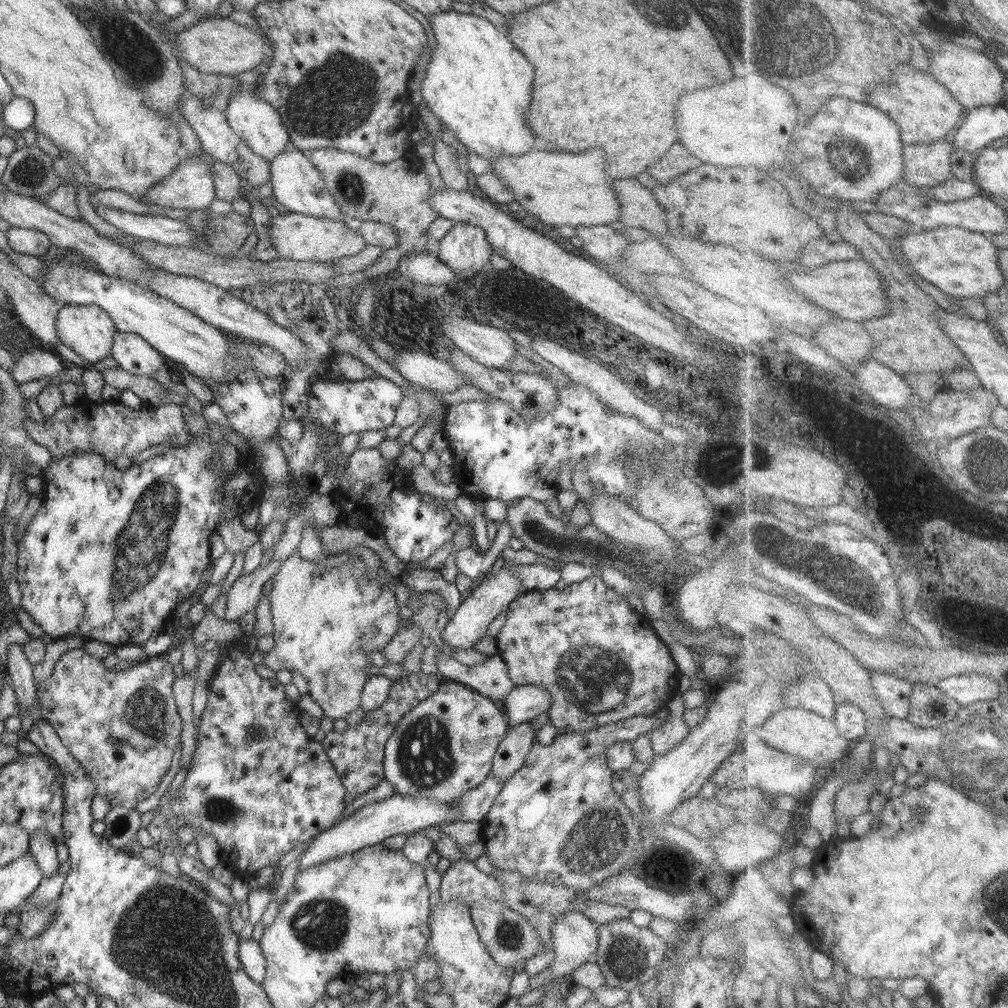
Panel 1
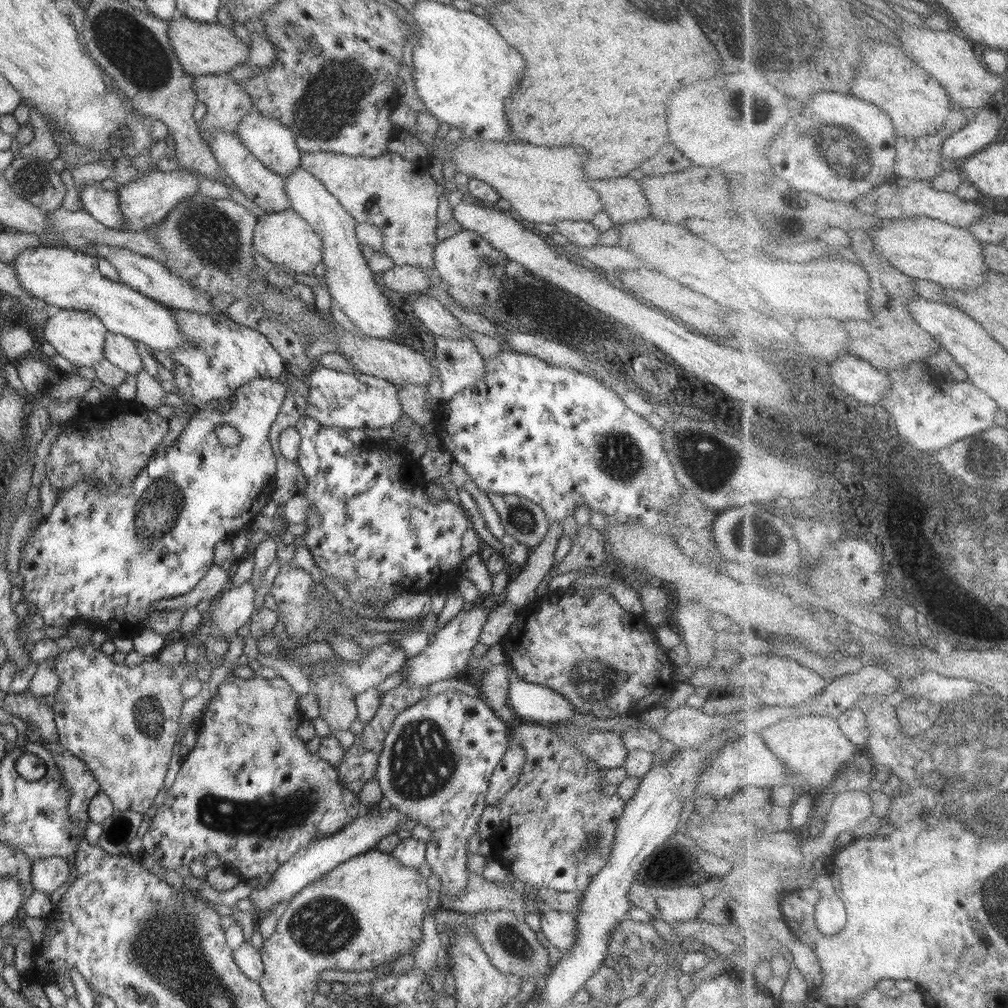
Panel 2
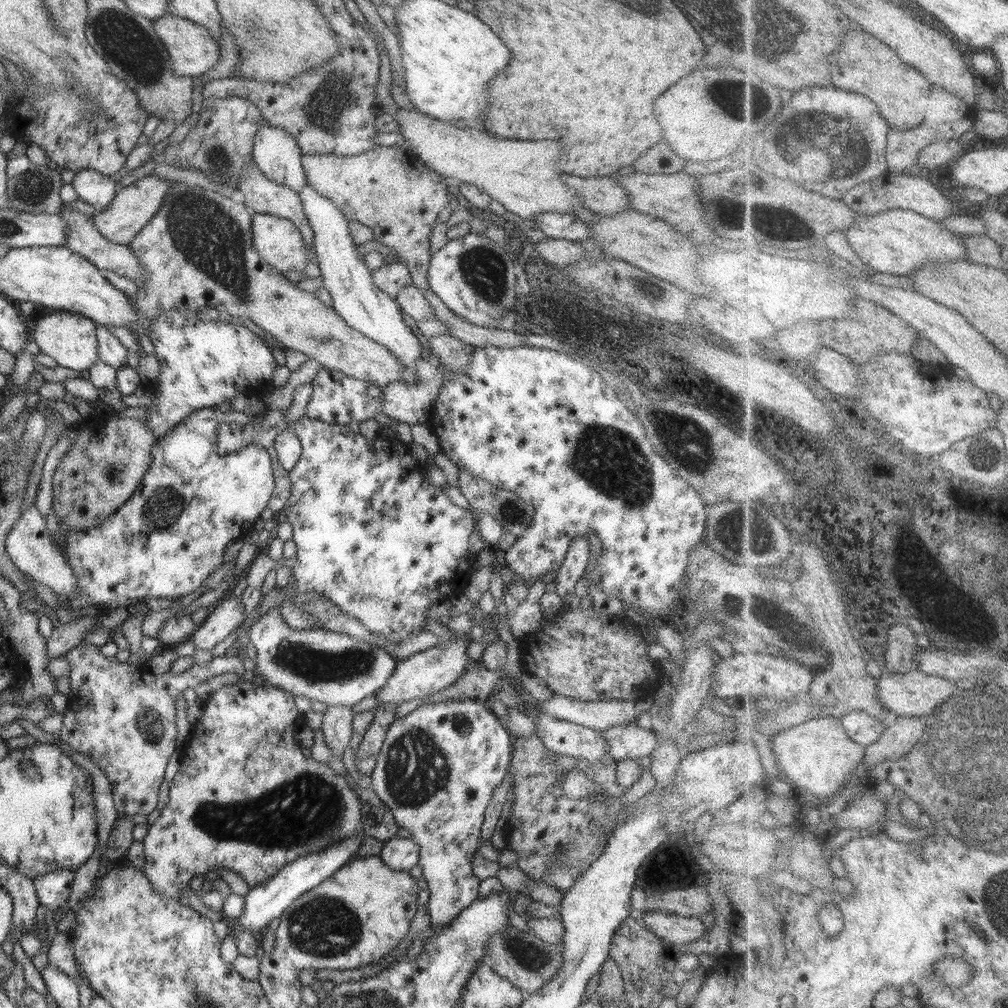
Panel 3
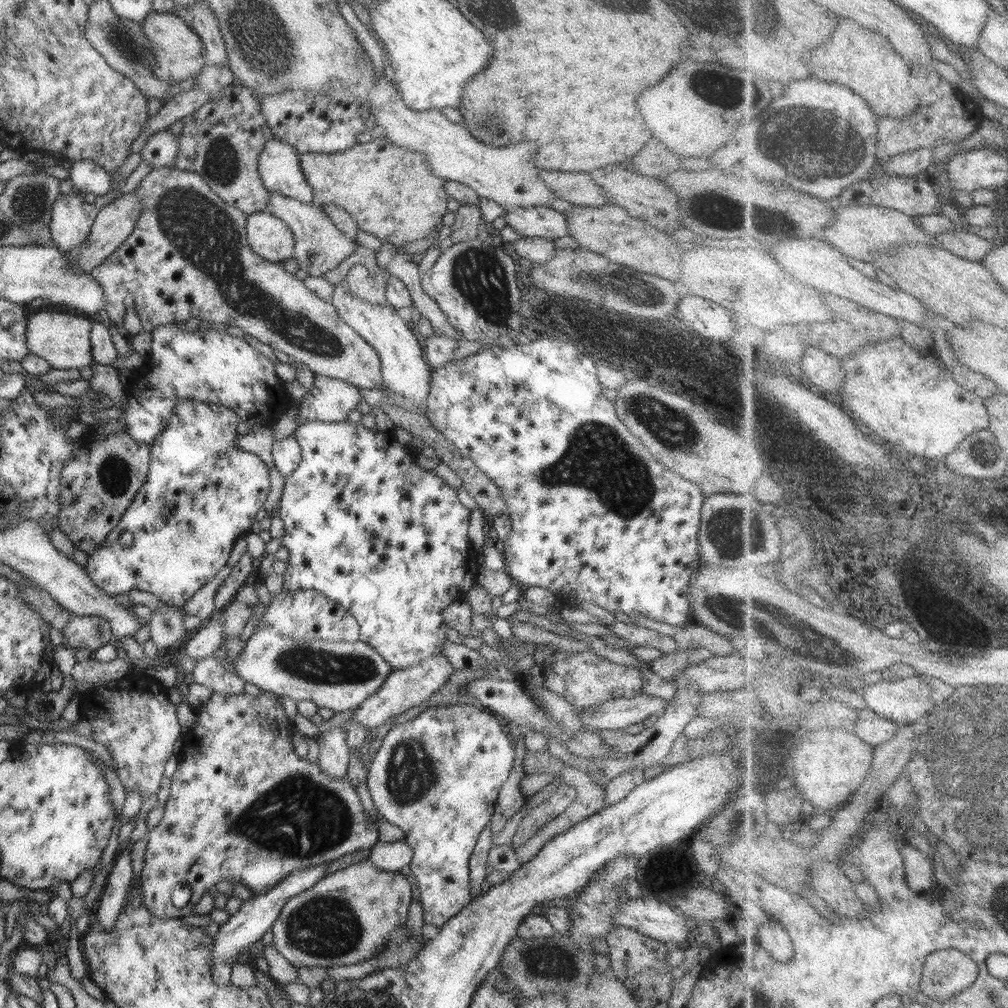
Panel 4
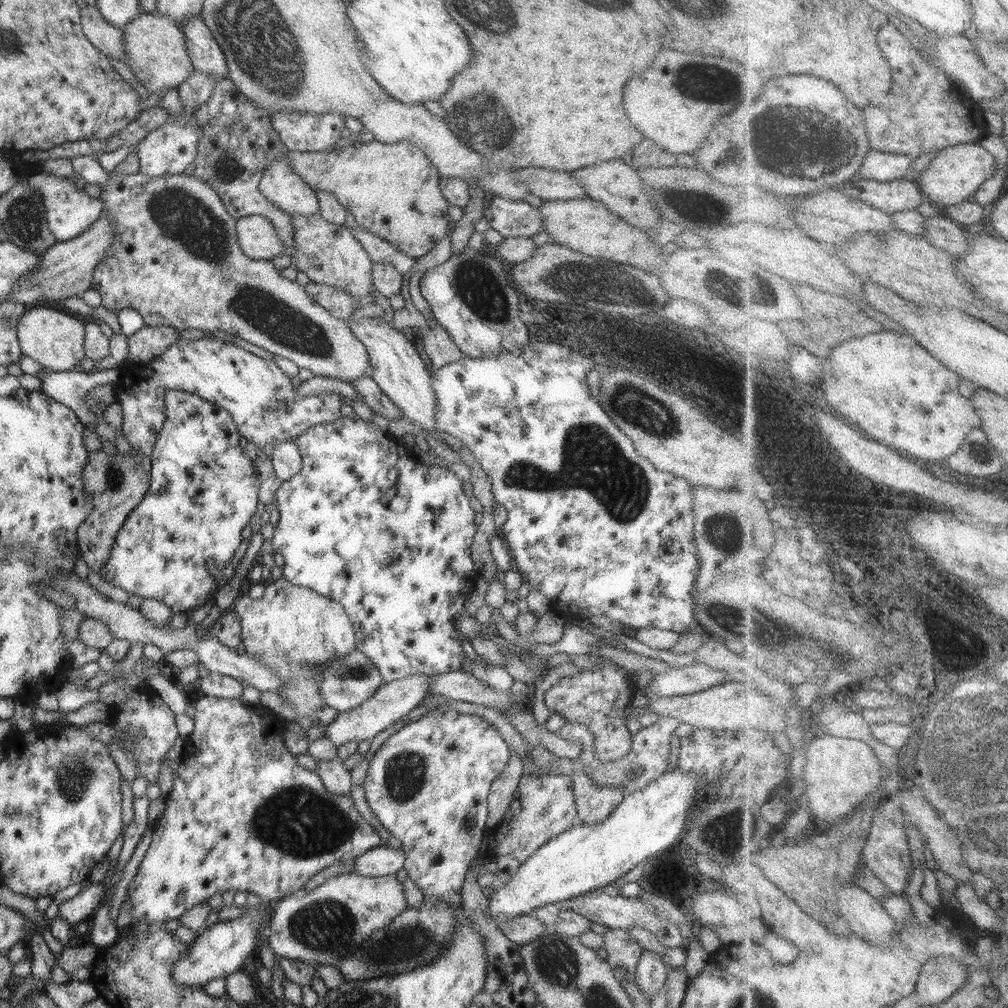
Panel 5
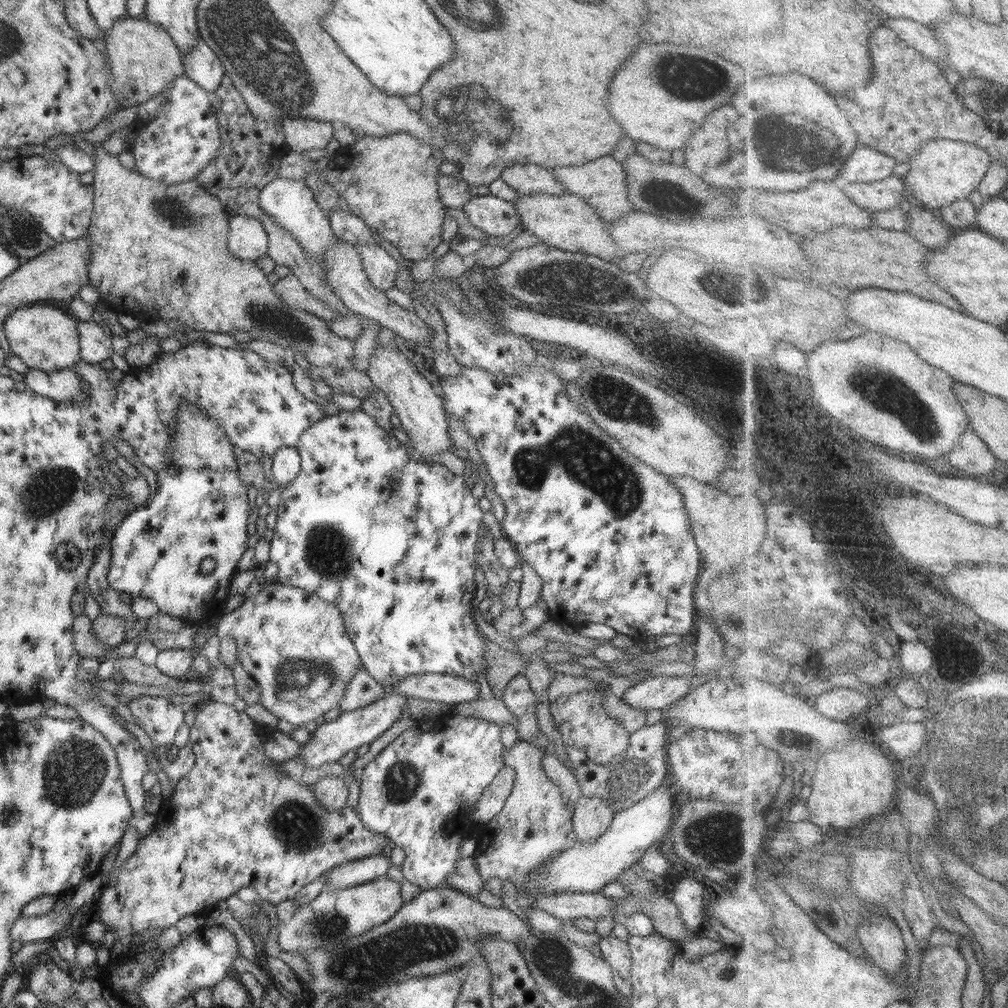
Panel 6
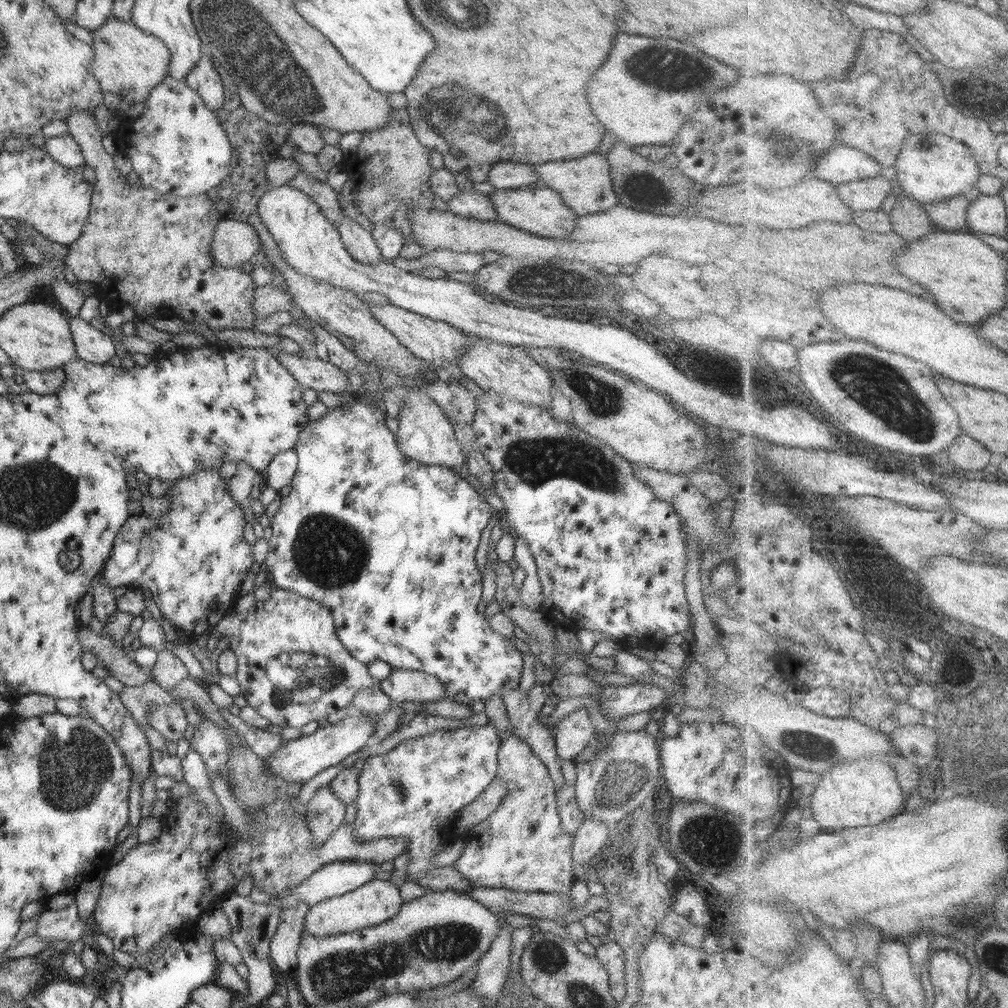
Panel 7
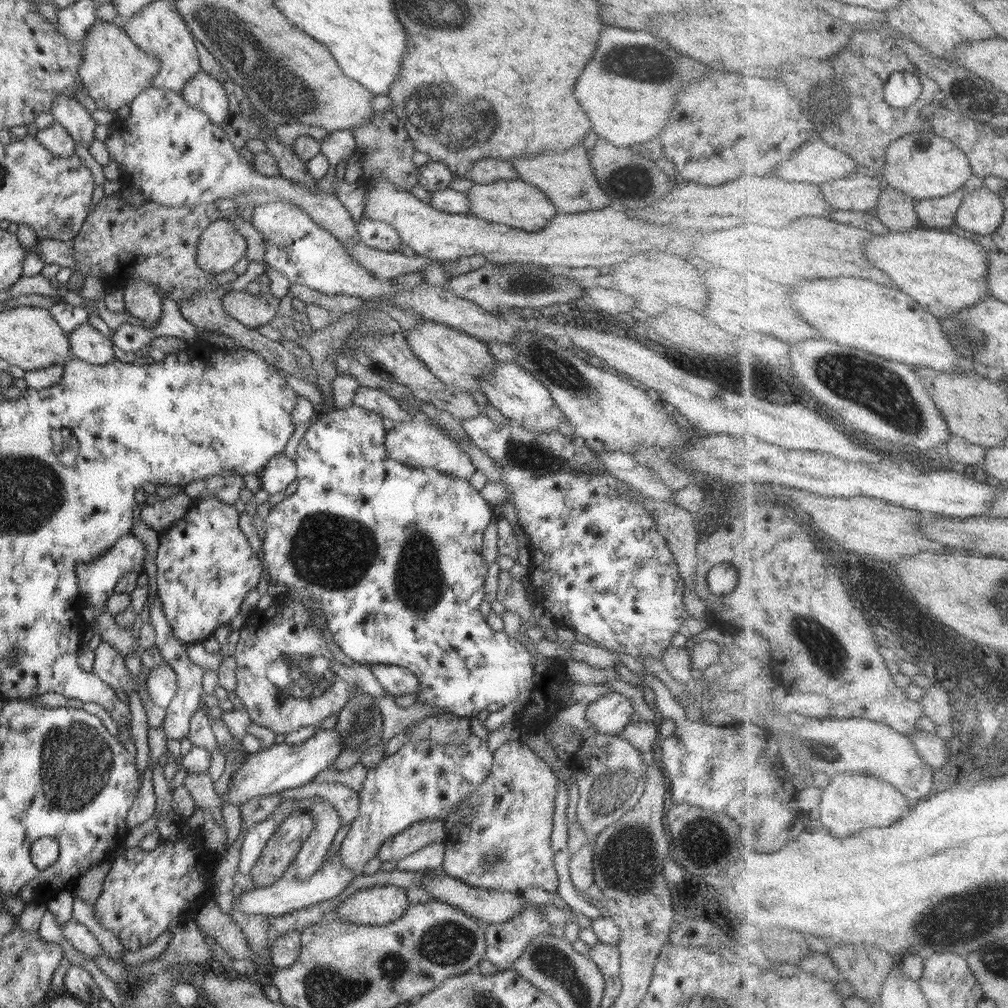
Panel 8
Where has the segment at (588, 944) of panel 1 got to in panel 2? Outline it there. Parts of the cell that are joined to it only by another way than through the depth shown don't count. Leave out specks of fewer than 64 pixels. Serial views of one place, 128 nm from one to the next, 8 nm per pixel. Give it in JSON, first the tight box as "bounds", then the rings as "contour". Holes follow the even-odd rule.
{"bounds":[540,910,578,956],"contour":[[[548,910],[540,914],[540,928],[546,940],[554,945],[566,956],[576,946],[578,940],[578,926],[572,913]]]}

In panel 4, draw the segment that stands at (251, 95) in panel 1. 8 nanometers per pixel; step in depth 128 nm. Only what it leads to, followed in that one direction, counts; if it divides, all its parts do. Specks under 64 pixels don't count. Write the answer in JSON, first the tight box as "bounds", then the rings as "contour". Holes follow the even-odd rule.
{"bounds":[258,137,315,204],"contour":[[[278,137],[271,138],[264,145],[258,159],[258,166],[260,178],[269,193],[279,192],[304,204],[313,204],[315,202],[313,188],[306,182],[300,166],[299,152],[289,144],[282,142]]]}

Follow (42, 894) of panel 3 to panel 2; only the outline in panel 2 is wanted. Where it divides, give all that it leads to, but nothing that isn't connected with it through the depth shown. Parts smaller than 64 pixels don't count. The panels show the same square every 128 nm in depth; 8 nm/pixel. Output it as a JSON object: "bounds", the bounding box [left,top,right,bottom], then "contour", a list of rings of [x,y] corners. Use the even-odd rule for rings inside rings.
{"bounds":[31,858,70,894],"contour":[[[39,858],[32,862],[31,883],[35,890],[51,894],[58,890],[64,882],[68,882],[70,866],[67,859]]]}

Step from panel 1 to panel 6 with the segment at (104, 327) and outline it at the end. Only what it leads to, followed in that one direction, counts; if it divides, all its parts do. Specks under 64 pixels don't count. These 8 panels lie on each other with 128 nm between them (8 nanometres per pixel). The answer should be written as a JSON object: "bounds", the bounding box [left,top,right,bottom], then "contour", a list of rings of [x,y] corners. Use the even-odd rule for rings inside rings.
{"bounds":[4,303,81,372],"contour":[[[34,303],[12,311],[5,318],[4,334],[8,339],[9,350],[21,358],[28,368],[54,372],[69,369],[81,360],[77,321],[75,316],[64,313],[58,307]]]}

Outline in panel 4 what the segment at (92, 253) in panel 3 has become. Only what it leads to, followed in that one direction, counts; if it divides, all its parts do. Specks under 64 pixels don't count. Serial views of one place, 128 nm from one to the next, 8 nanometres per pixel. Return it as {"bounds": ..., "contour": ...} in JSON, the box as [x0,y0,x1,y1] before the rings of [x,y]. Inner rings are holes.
{"bounds":[48,193,99,254],"contour":[[[60,193],[51,208],[48,223],[51,244],[68,254],[87,239],[99,209],[83,194]]]}

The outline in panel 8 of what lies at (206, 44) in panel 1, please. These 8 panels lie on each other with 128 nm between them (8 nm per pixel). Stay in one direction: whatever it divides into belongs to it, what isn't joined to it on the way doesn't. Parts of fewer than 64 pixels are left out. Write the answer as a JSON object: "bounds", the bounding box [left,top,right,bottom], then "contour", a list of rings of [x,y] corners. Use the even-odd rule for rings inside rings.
{"bounds":[78,21,160,113],"contour":[[[96,21],[85,34],[81,43],[83,59],[78,69],[81,84],[90,98],[94,99],[96,109],[116,113],[124,105],[130,105],[137,94],[151,86],[151,80],[160,70],[160,61],[147,54],[132,43],[125,28],[116,22]]]}

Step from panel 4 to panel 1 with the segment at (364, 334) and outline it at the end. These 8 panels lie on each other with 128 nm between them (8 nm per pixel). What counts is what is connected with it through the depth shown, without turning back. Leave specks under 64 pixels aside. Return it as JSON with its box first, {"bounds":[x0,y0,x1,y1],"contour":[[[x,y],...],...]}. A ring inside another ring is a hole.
{"bounds":[270,147,354,225],"contour":[[[289,147],[281,152],[270,162],[270,174],[273,188],[273,195],[277,202],[292,213],[305,214],[314,218],[331,218],[331,220],[343,220],[346,225],[354,224],[339,209],[332,193],[325,187],[320,171],[313,166],[312,161],[304,156],[300,148]],[[349,221],[350,223],[347,223]]]}

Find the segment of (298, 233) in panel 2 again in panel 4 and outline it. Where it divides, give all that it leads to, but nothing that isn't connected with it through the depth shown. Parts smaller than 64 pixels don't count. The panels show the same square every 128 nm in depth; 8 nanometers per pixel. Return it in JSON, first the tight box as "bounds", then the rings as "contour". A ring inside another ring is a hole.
{"bounds":[245,211,294,263],"contour":[[[266,211],[247,215],[245,240],[257,256],[268,262],[284,263],[294,258],[293,232],[283,220]]]}

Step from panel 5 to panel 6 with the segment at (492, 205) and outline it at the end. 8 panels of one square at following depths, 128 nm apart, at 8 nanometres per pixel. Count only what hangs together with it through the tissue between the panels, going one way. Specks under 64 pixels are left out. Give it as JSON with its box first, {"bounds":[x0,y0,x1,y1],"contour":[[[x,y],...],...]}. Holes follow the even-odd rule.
{"bounds":[462,194,521,240],"contour":[[[492,194],[472,196],[462,209],[470,224],[486,232],[493,240],[510,234],[521,224],[512,201],[505,201]]]}

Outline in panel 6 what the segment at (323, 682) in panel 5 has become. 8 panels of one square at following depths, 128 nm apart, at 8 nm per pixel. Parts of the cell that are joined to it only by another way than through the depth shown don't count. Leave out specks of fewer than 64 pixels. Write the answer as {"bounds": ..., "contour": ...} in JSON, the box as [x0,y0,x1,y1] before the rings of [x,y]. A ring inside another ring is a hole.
{"bounds":[340,666,387,712],"contour":[[[361,666],[349,680],[340,707],[346,712],[364,708],[372,702],[378,702],[387,693],[387,688],[376,682]]]}

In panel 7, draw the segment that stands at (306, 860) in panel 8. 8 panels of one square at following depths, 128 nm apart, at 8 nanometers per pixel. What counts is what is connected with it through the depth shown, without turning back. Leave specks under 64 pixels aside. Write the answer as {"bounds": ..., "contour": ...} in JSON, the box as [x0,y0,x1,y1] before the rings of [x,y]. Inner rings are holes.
{"bounds":[304,785,345,846],"contour":[[[326,785],[313,793],[304,813],[313,844],[322,846],[344,824],[345,804]]]}

